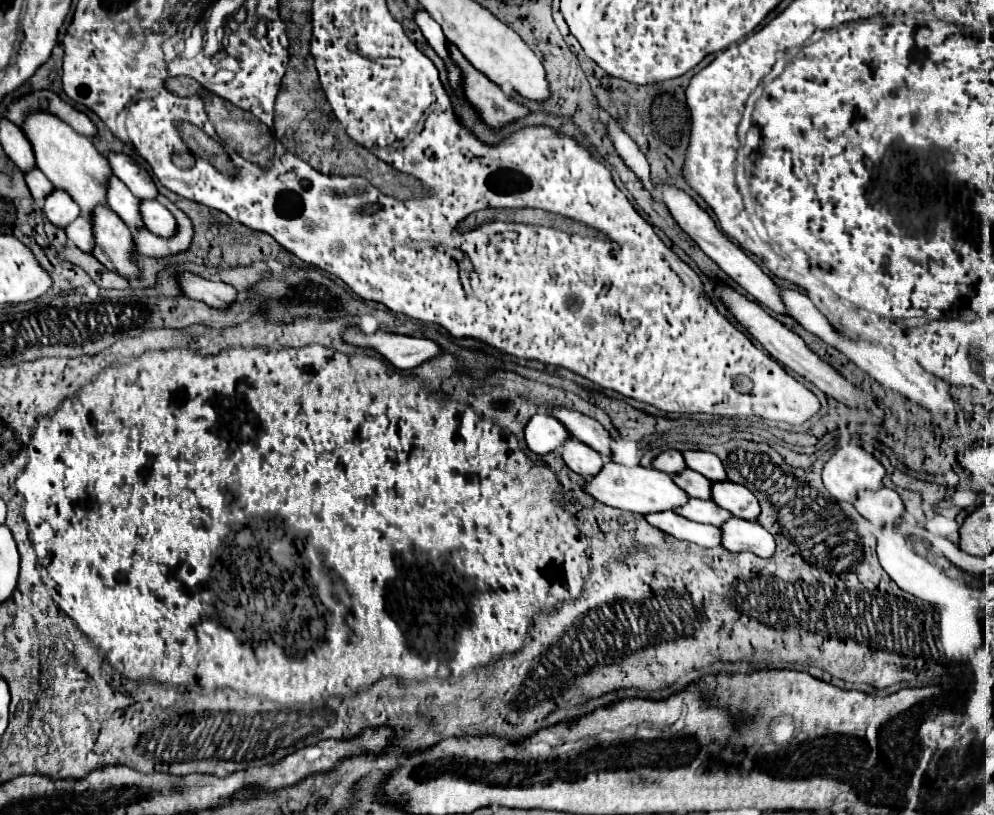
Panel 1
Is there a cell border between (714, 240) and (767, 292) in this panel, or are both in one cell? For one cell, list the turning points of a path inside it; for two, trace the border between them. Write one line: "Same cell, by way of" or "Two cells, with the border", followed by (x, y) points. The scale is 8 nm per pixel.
Same cell, by way of (740, 266)

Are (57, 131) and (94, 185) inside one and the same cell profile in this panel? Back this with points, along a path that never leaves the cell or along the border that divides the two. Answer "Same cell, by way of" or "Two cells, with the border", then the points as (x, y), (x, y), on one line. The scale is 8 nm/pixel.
Same cell, by way of (86, 178)

